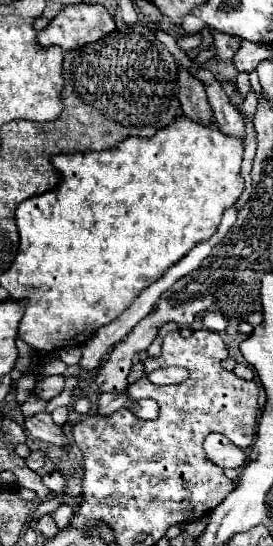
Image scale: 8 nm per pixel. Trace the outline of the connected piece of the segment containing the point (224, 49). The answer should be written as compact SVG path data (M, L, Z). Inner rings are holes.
M211 30L211 36L215 38L215 50L217 50L217 60L231 60L233 54L239 48L239 38L231 34L223 34L217 30Z

